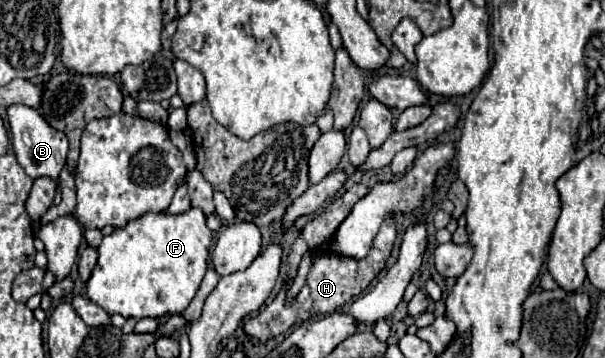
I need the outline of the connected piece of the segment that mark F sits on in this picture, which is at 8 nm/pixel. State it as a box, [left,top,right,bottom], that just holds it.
[86,207,212,319]

